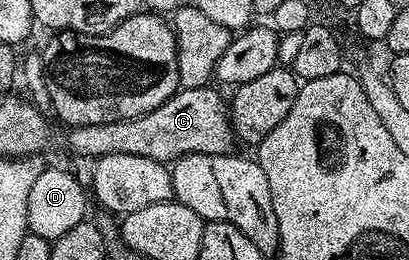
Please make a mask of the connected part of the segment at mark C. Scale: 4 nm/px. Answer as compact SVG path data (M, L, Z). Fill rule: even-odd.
M200 86L190 90L181 88L172 94L159 108L147 112L138 118L129 118L126 122L111 124L91 124L74 126L68 131L69 146L81 158L96 160L112 154L138 154L155 159L156 162L172 164L188 154L227 154L234 149L235 135L233 125L229 122L229 108L226 99L220 98L209 86Z

